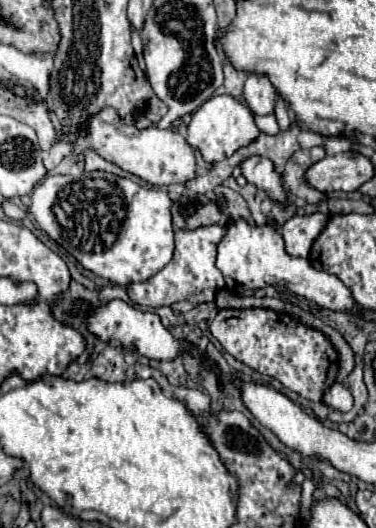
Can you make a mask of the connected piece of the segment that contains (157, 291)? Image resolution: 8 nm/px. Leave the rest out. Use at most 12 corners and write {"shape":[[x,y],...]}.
{"shape":[[227,226],[175,232],[173,260],[127,294],[143,306],[213,302]]}

